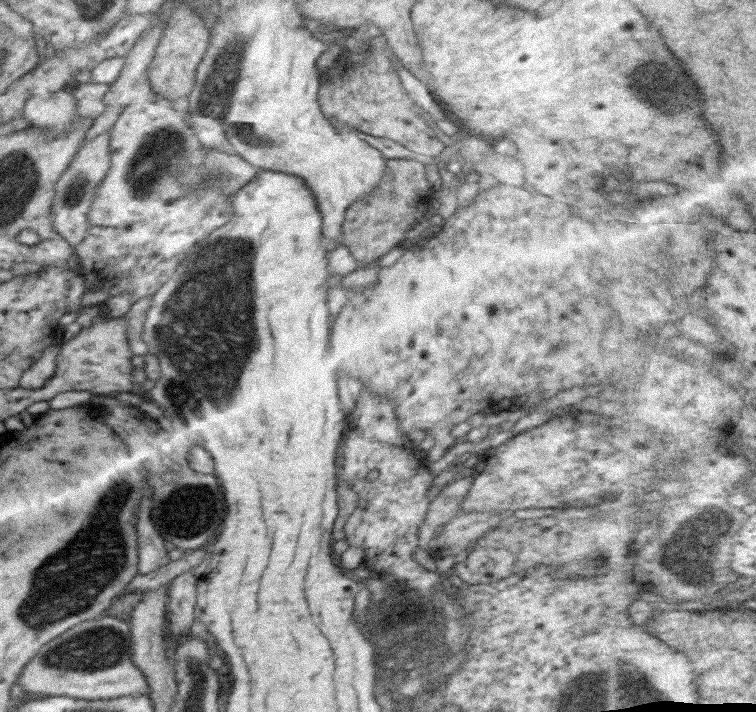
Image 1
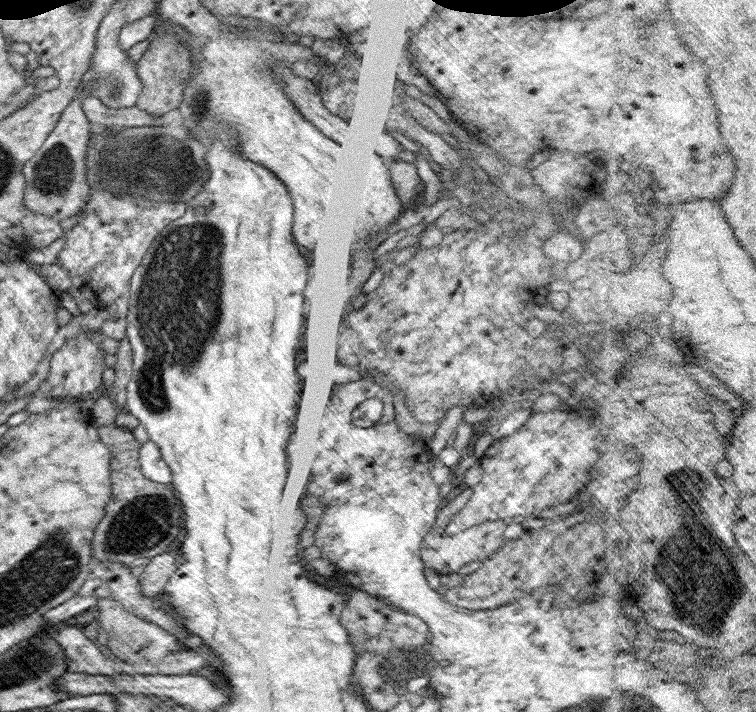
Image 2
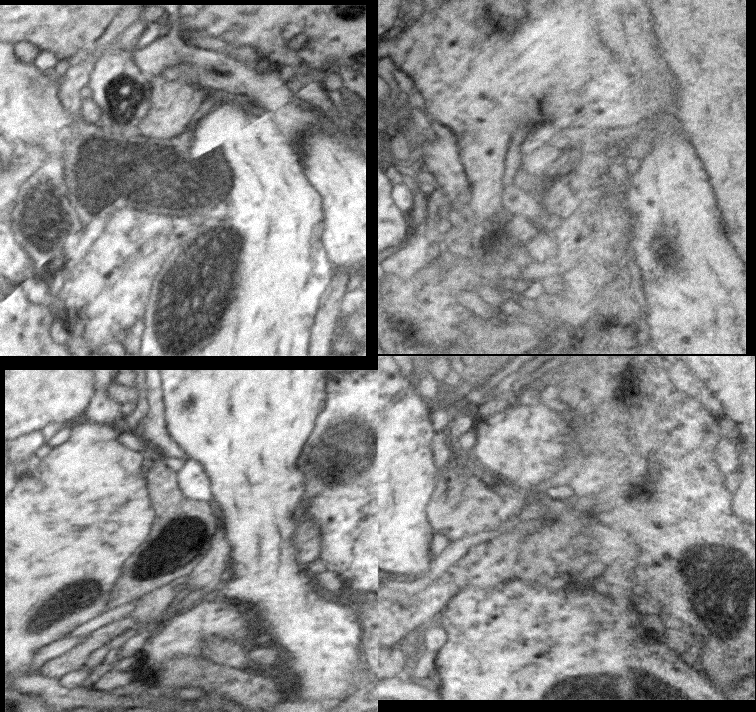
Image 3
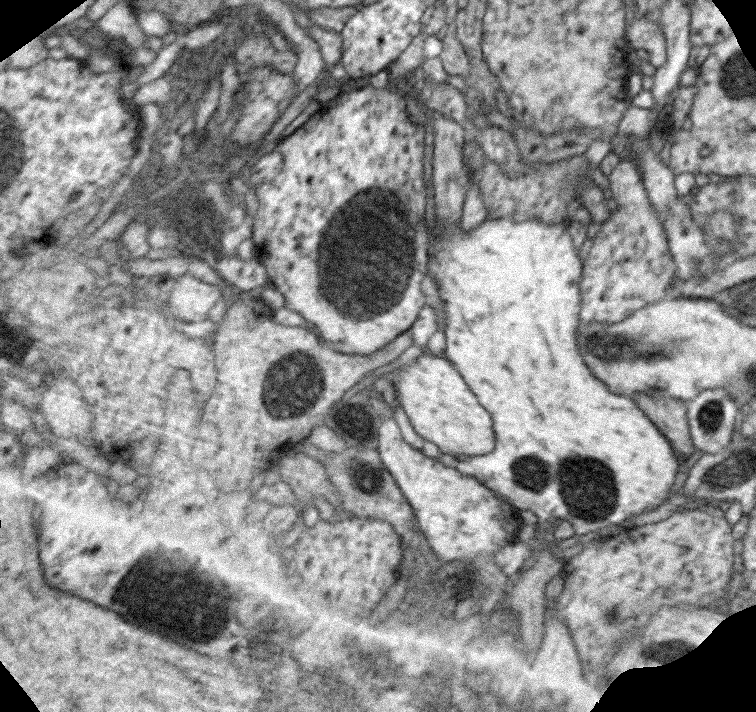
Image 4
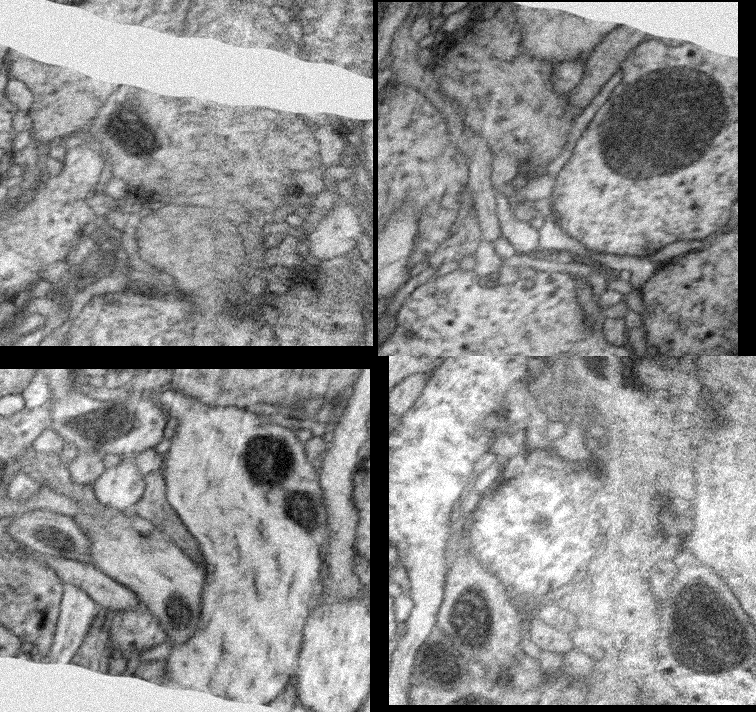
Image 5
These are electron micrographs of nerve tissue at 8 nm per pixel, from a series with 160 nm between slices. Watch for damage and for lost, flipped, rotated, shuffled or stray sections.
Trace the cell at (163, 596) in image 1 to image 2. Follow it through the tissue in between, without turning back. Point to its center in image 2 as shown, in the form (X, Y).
(134, 710)

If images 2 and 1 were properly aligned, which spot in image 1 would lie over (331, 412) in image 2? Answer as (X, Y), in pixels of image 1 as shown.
(346, 416)

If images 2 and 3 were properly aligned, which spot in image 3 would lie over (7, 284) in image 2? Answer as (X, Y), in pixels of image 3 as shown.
(23, 301)

